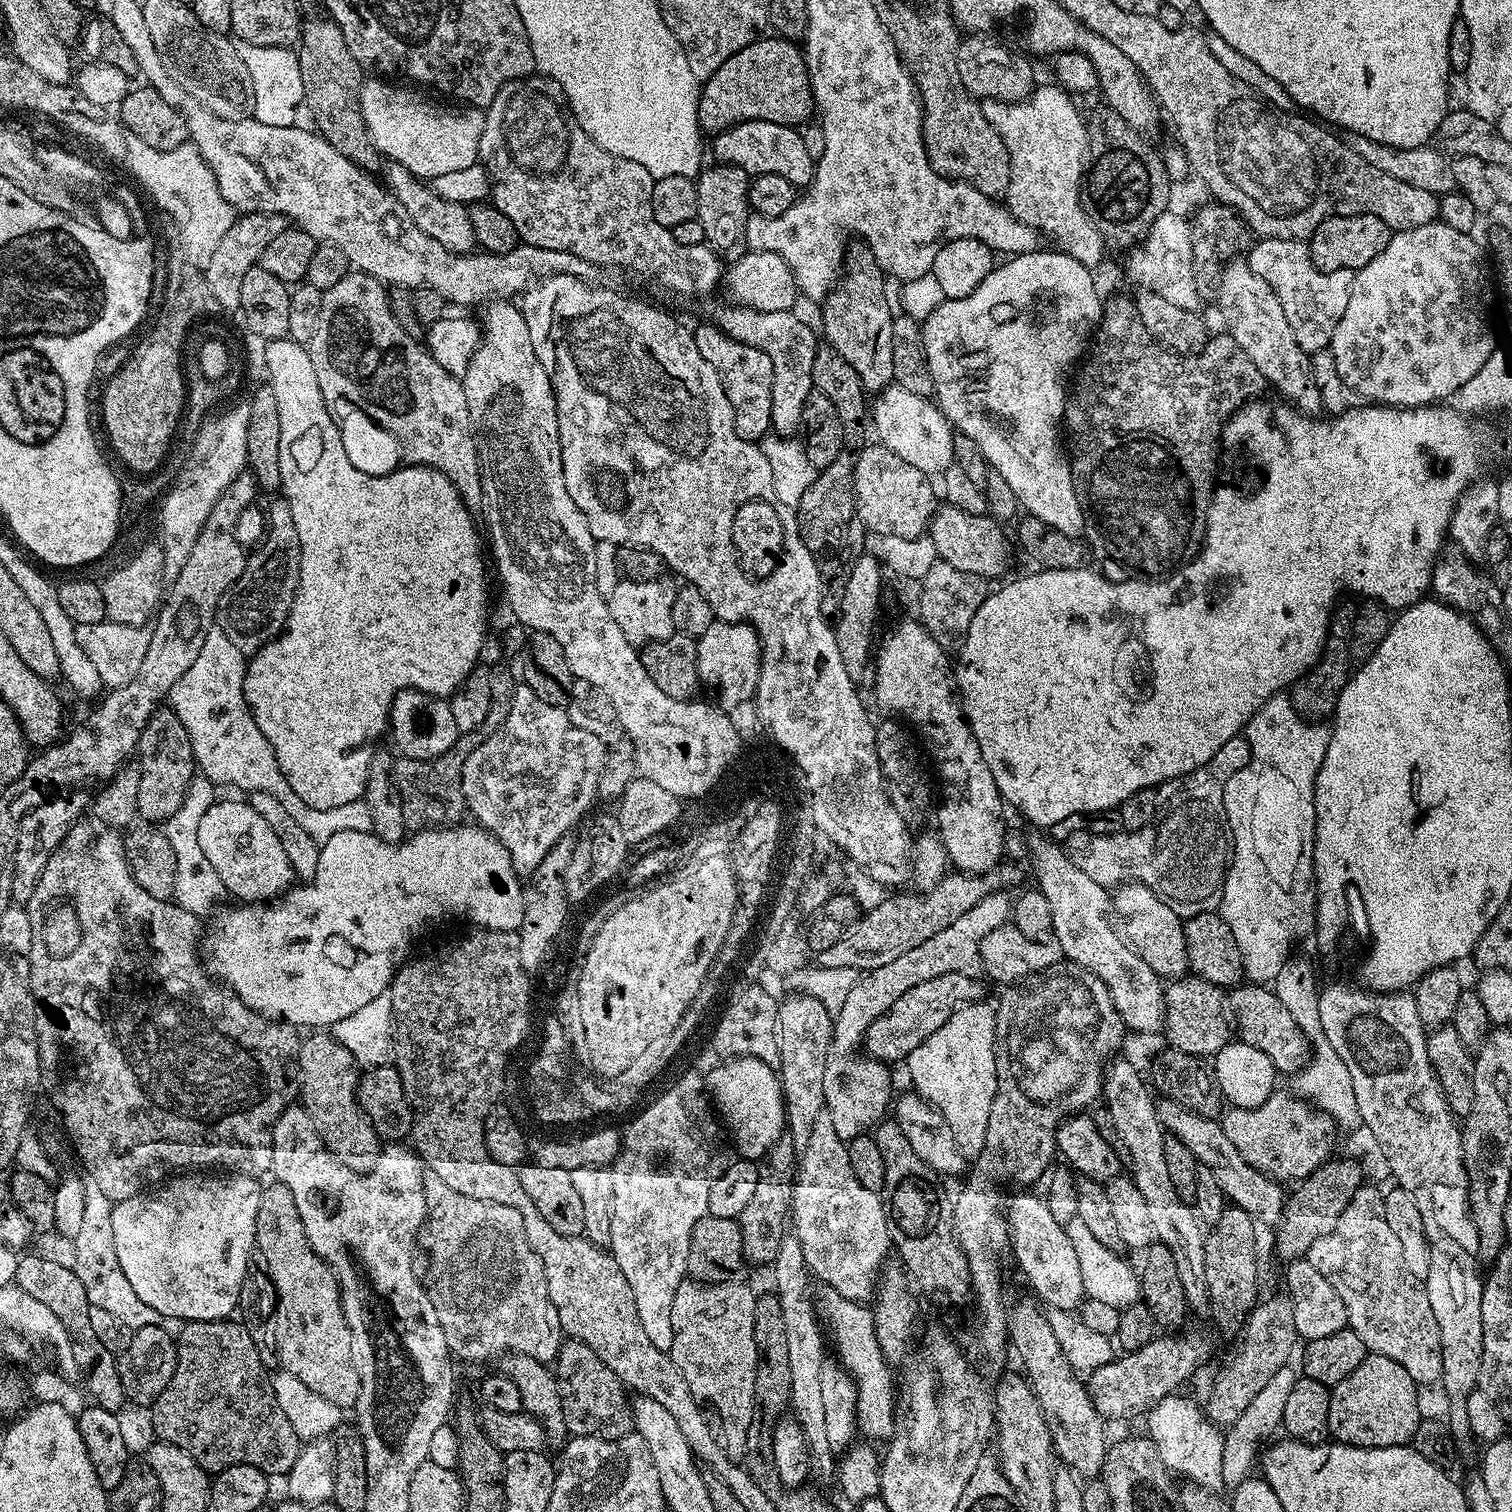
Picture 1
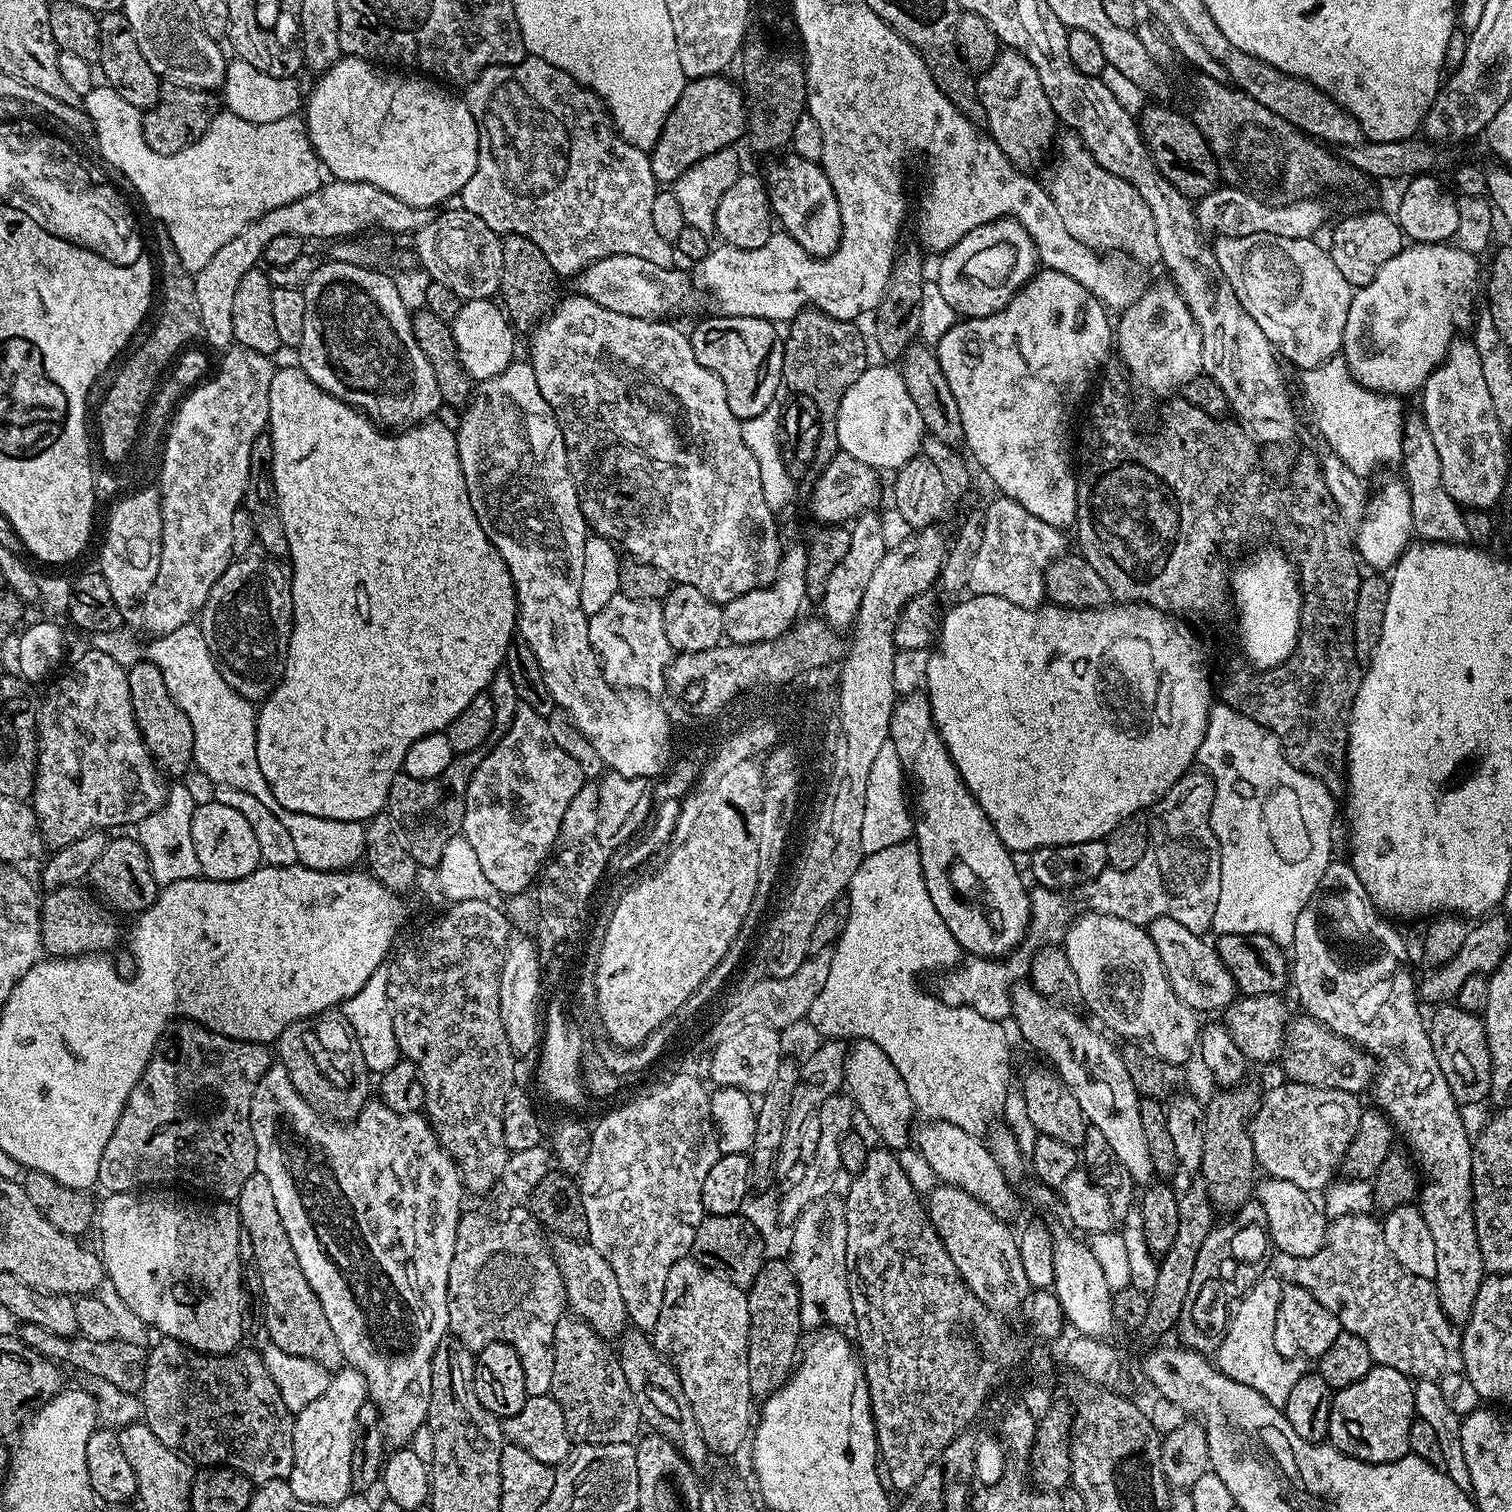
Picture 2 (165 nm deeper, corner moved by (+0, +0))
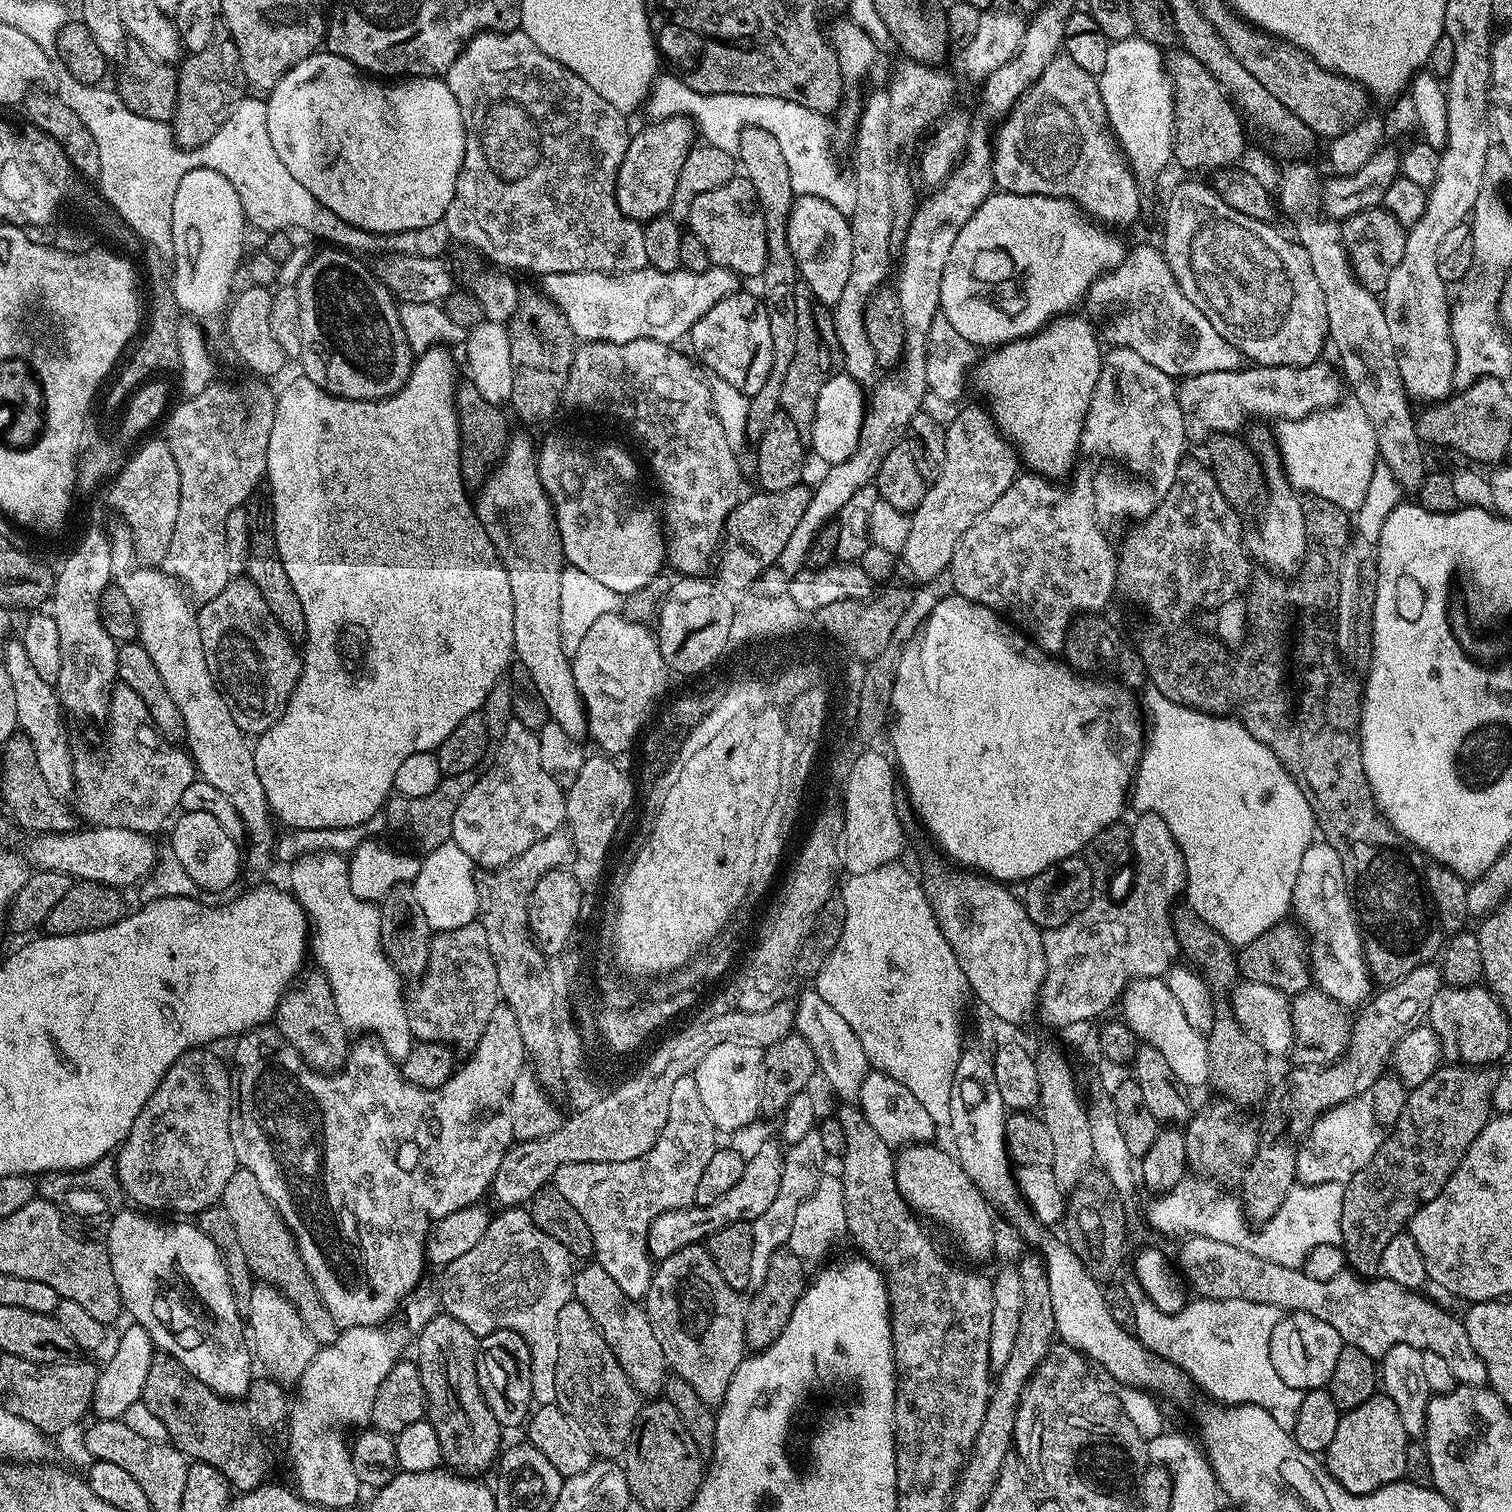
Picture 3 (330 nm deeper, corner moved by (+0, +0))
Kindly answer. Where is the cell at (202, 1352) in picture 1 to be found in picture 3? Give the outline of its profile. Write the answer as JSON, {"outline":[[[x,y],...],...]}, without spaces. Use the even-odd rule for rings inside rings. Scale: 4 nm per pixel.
{"outline":[[[157,1351],[150,1362],[150,1374],[146,1374],[146,1386],[142,1401],[166,1426],[166,1434],[173,1448],[177,1448],[189,1461],[209,1464],[228,1479],[237,1493],[252,1492],[269,1479],[276,1468],[276,1459],[285,1455],[290,1427],[290,1404],[284,1401],[285,1389],[272,1378],[253,1379],[248,1393],[239,1398],[219,1396],[206,1382],[198,1382],[178,1358],[168,1352]]]}

